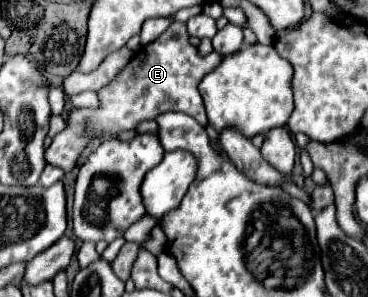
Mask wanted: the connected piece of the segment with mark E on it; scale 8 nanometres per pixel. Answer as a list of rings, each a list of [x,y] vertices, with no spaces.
[[[173,21],[171,27],[153,43],[145,45],[129,65],[111,81],[107,87],[99,91],[101,107],[99,109],[75,109],[69,115],[65,131],[53,137],[53,143],[45,149],[45,161],[49,165],[61,167],[63,171],[71,171],[77,165],[77,157],[83,147],[89,143],[89,137],[97,131],[119,133],[123,129],[135,129],[143,119],[155,119],[165,111],[181,111],[197,119],[201,125],[207,125],[205,107],[201,103],[201,95],[197,85],[223,57],[213,51],[207,57],[201,57],[197,49],[189,43],[189,35],[183,23]]]

